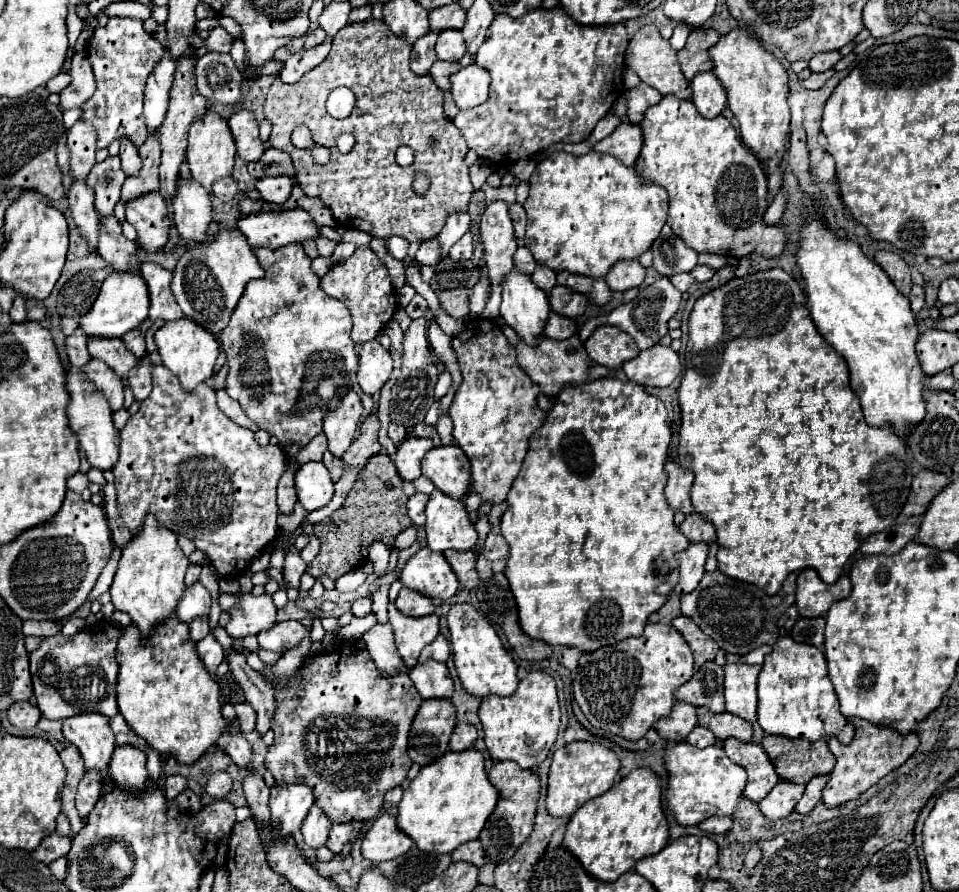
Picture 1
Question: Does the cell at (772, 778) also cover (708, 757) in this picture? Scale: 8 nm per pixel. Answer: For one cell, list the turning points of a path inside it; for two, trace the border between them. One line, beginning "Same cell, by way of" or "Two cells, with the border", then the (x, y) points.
Two cells, with the border (722, 746), (727, 756), (735, 764), (745, 769), (746, 786), (744, 787), (742, 797)

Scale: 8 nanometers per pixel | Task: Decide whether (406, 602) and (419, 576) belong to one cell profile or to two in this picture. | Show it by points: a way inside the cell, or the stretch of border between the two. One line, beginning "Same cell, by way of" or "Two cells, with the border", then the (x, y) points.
Two cells, with the border (403, 586), (411, 588), (411, 590), (416, 590), (417, 592), (420, 592), (421, 594), (424, 594), (425, 596), (432, 598), (437, 603)

